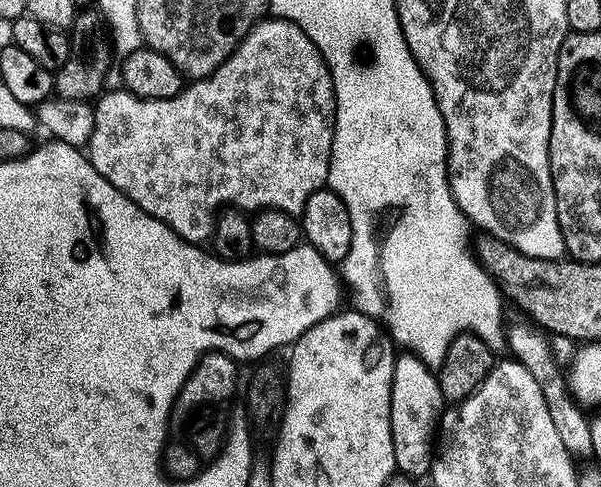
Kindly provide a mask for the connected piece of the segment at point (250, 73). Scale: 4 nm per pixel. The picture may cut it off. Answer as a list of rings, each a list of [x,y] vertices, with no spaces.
[[[272,17],[254,26],[249,36],[237,48],[237,52],[213,76],[192,81],[173,100],[157,100],[146,102],[137,96],[126,92],[120,94],[104,93],[95,106],[95,127],[89,143],[89,157],[93,168],[113,184],[133,204],[137,204],[149,216],[161,220],[177,236],[186,242],[207,244],[214,239],[216,234],[217,215],[228,209],[234,208],[242,212],[262,212],[264,210],[280,210],[286,214],[302,215],[305,204],[309,204],[309,196],[313,192],[324,189],[328,185],[327,177],[331,171],[331,157],[333,156],[333,140],[335,139],[335,125],[337,124],[337,96],[331,69],[323,59],[323,54],[301,32],[301,28],[287,22],[284,18]]]

